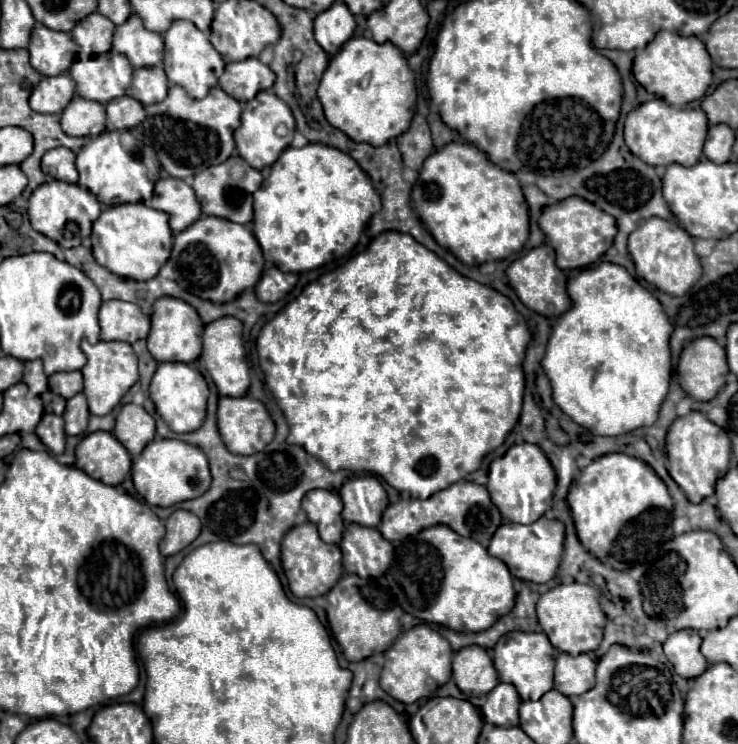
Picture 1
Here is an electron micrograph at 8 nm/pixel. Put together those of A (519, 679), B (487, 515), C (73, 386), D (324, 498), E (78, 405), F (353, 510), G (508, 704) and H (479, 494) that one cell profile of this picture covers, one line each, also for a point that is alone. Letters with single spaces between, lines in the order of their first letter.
A
B H
C
D
E
F
G

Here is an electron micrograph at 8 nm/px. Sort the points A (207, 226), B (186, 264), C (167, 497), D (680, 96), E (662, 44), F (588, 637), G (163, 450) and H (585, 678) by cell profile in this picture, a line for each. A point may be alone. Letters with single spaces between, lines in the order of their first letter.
A B
C G
D E
F
H

